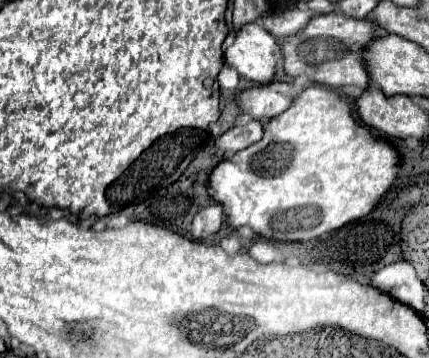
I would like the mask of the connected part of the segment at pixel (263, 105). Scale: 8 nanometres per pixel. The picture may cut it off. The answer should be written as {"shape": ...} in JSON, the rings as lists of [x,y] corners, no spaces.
{"shape":[[[287,82],[263,84],[249,88],[237,96],[237,102],[245,114],[251,114],[255,120],[269,120],[285,112],[293,104],[295,92]]]}

